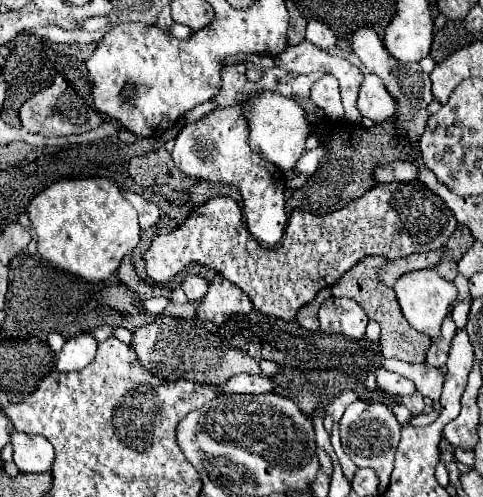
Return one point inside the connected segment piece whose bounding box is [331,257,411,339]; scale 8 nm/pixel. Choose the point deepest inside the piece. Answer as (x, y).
(377, 299)

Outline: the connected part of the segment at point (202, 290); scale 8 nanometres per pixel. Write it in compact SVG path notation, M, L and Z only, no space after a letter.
M189 275L185 281L183 281L183 291L187 295L189 301L195 301L195 299L203 299L203 295L207 293L207 281L199 275Z

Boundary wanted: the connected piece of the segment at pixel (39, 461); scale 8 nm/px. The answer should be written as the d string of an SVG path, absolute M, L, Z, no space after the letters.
M11 429L13 461L21 473L43 473L53 467L53 447L51 443L33 433L19 433Z

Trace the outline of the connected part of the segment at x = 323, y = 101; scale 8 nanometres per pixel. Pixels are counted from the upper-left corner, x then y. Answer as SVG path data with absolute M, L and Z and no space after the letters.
M323 75L311 87L311 101L321 107L329 119L341 117L341 95L339 85L333 75Z

